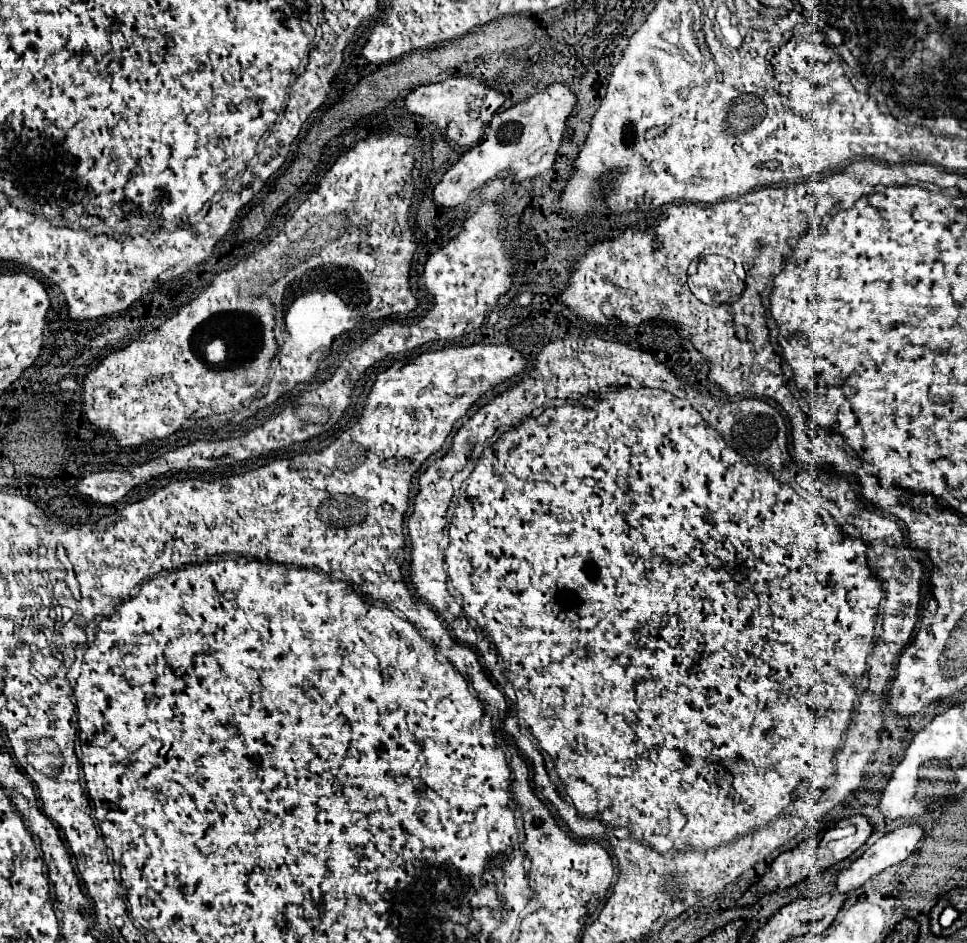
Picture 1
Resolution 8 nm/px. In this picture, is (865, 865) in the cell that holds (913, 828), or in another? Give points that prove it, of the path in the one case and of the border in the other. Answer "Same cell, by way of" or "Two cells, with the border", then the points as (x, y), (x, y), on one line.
Same cell, by way of (889, 848)

